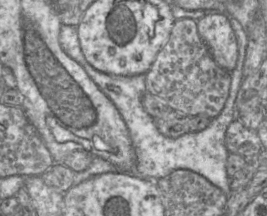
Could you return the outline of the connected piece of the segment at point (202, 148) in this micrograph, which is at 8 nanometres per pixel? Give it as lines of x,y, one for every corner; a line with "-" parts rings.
62,24
59,41
62,49
85,69
100,90
114,103
125,121
136,154
135,170
132,173
157,181
178,169
191,170
206,178
226,195
231,193
231,178
228,176
226,169
229,152
225,146
225,134
230,123
237,118
235,100
244,79
243,65
245,55
244,58
240,58
238,68
234,68
231,71
229,96
220,114
213,118
204,130
189,132
177,138
169,138
159,132
154,118
143,108
142,97
147,92
145,74
118,76
103,73
93,68
87,62
81,50
77,27
75,26

